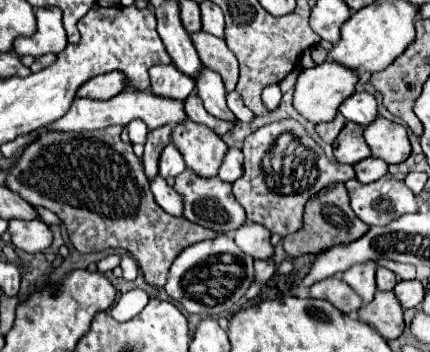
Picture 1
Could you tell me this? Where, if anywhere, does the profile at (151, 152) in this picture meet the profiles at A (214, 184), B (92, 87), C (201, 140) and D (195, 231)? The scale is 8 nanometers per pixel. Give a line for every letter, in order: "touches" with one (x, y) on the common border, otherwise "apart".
A: apart
B: apart
C: touches (170, 134)
D: touches (143, 169)

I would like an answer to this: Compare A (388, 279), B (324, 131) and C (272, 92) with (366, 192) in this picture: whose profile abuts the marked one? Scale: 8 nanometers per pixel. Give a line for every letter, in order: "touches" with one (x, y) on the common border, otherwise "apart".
A: apart
B: apart
C: apart

